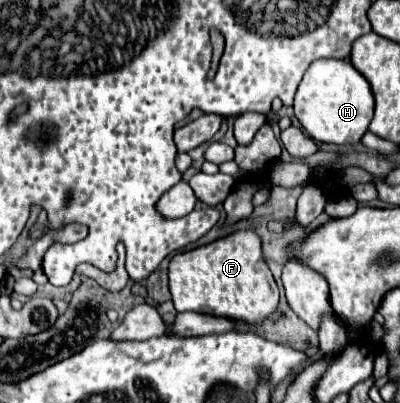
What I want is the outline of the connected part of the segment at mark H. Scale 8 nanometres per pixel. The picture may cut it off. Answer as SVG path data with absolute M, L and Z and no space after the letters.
M323 58L309 66L295 92L293 112L303 130L317 142L357 144L373 118L373 94L369 82L353 68L349 60Z

